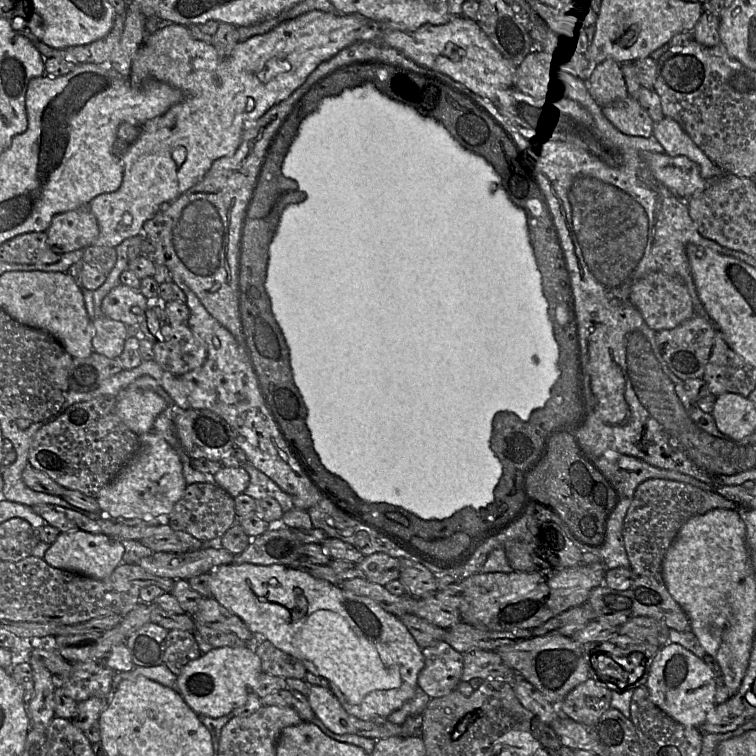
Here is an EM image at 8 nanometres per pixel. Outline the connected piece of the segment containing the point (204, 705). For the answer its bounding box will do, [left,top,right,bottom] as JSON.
[177,644,262,718]

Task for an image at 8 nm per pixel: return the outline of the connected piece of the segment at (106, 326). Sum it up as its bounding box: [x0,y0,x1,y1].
[92,316,127,358]

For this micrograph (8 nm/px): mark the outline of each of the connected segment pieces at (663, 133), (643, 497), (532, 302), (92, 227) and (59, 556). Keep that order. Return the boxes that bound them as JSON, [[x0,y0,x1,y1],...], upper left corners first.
[[653,117,725,179],[587,479,736,632],[265,87,558,520],[47,206,99,255],[44,531,124,579]]

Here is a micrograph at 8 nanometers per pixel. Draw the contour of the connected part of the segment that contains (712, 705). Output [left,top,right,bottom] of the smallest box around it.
[648,643,717,727]

